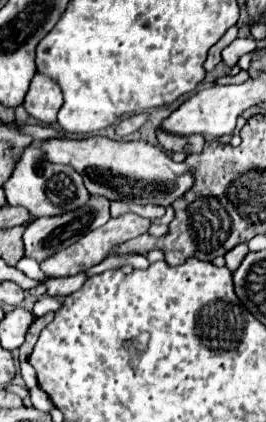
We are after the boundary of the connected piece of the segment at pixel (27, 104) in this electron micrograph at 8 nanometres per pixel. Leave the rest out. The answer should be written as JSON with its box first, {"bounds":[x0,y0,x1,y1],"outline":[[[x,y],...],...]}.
{"bounds":[23,74,63,124],"outline":[[[35,74],[35,78],[31,80],[31,88],[23,100],[23,108],[27,110],[27,114],[31,114],[43,124],[55,124],[61,106],[63,94],[59,86],[47,76]]]}

